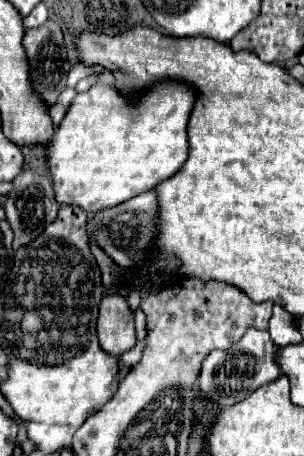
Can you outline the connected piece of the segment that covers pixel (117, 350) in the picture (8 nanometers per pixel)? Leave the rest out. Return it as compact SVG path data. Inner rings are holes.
M108 294L100 302L98 316L98 340L100 346L112 354L122 356L126 350L134 348L134 312L120 294Z

